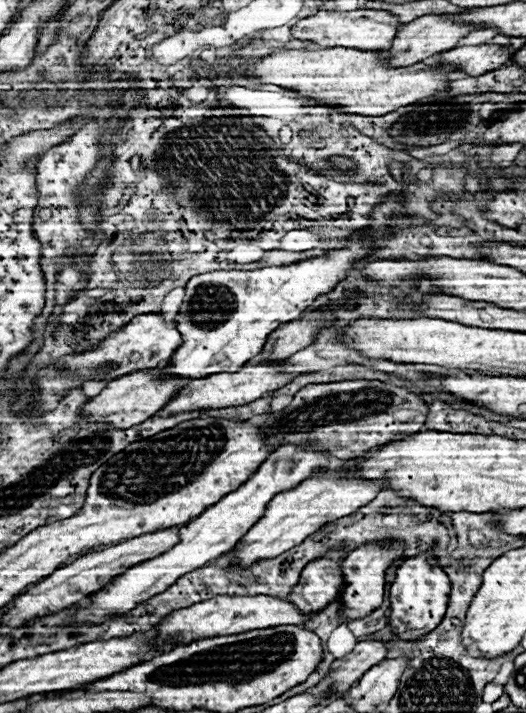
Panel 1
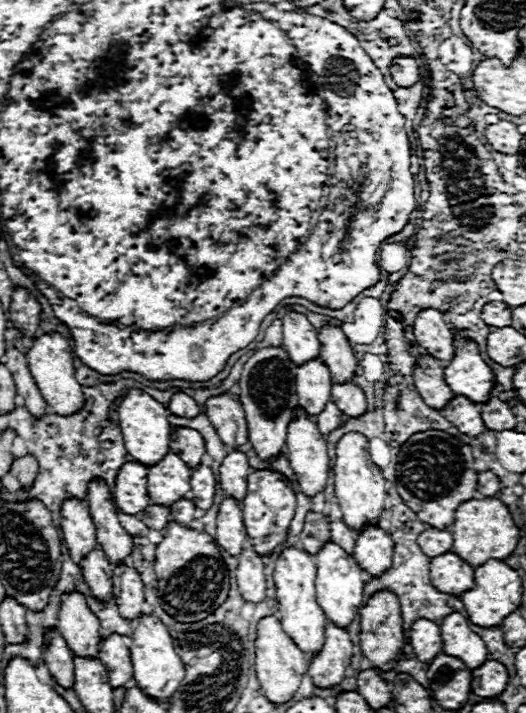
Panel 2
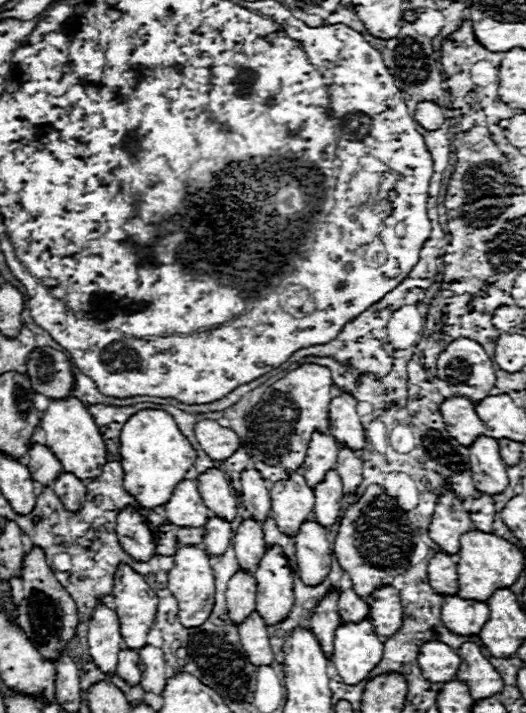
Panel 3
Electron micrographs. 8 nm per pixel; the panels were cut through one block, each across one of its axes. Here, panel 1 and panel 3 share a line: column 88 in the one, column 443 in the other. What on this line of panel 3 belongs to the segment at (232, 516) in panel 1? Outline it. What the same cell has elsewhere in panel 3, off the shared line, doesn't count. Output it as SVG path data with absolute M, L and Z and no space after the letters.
M458 594L444 596L442 606L442 622L452 630L454 634L480 634L484 622L490 618L490 608L486 602L478 600L466 600Z

